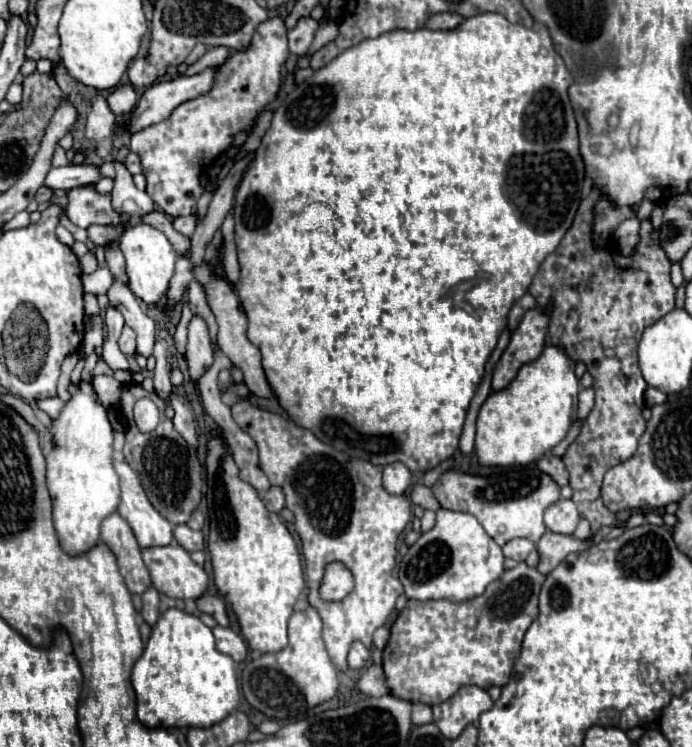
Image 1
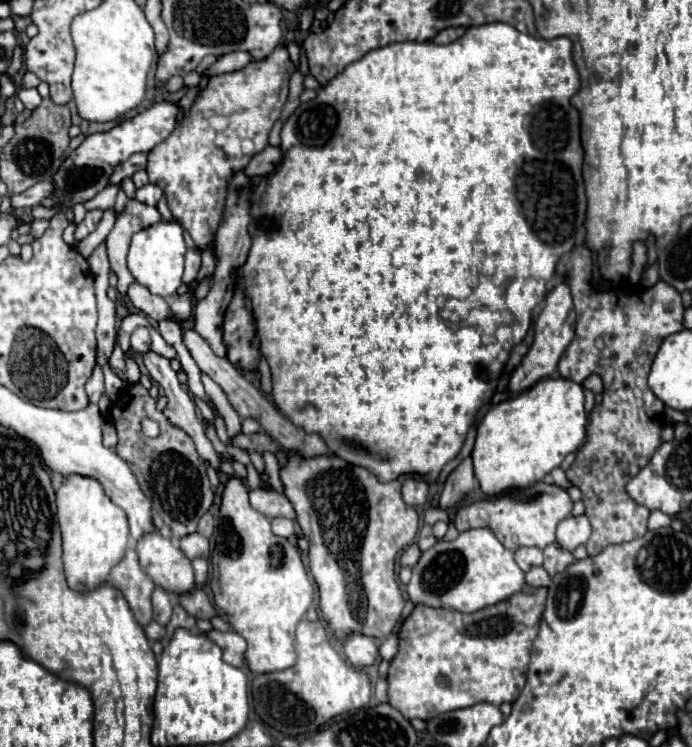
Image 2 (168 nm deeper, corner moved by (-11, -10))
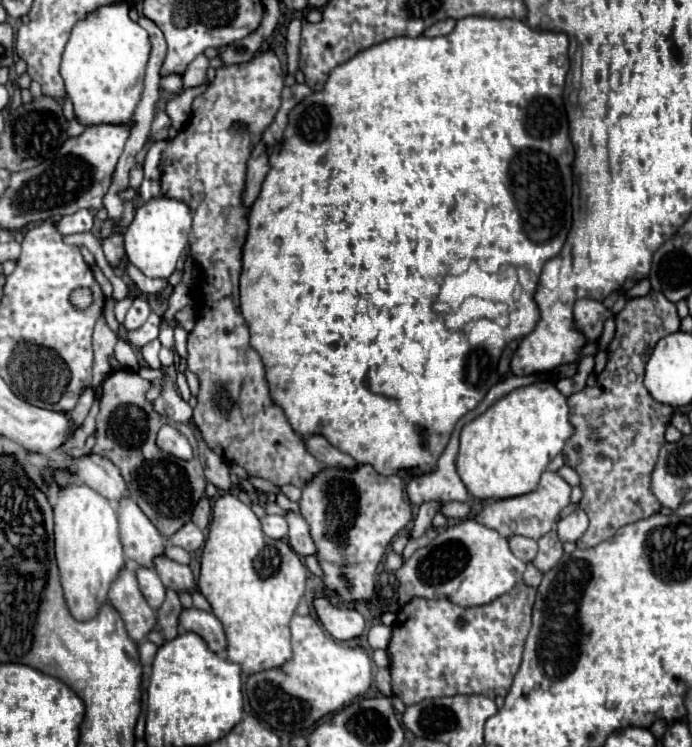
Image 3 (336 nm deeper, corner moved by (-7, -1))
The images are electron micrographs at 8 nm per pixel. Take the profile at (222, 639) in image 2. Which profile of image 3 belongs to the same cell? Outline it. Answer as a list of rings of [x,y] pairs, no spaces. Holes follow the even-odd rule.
[[[196,607],[182,609],[180,627],[184,631],[200,633],[200,637],[208,641],[208,649],[212,649],[214,653],[222,653],[226,649],[226,635],[224,635],[222,623],[208,611],[200,611]]]

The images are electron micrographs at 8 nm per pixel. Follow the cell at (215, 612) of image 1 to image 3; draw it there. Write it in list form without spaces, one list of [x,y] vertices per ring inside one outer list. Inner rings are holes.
[[[160,555],[154,559],[154,569],[160,575],[164,587],[168,589],[174,589],[174,591],[194,591],[196,589],[194,575],[188,565],[180,565],[168,559],[166,555]]]

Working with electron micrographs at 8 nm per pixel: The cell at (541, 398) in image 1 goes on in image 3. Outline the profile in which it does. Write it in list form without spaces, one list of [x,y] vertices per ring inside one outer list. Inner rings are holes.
[[[534,383],[528,387],[514,389],[498,403],[494,403],[486,413],[472,419],[462,427],[460,451],[456,457],[456,471],[466,485],[468,493],[478,499],[508,499],[530,493],[540,483],[540,475],[546,471],[548,463],[562,453],[566,439],[572,435],[572,425],[568,421],[566,397],[552,383]]]

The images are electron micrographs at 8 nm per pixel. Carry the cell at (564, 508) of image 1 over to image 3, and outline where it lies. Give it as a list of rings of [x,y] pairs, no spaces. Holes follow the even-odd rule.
[[[576,509],[574,513],[558,521],[558,537],[562,543],[578,541],[586,529],[588,529],[588,515],[582,509]]]

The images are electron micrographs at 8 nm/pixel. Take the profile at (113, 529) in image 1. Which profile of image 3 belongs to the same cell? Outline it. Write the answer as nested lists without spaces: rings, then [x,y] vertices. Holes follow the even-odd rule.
[[[122,569],[120,577],[108,591],[108,603],[120,613],[134,643],[144,641],[144,637],[156,629],[156,613],[140,593],[134,571]]]

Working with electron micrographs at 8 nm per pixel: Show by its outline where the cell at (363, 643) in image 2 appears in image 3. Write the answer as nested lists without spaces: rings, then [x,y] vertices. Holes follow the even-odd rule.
[[[316,595],[314,611],[318,615],[318,621],[324,625],[324,629],[338,641],[356,639],[364,631],[364,617],[356,609],[336,607],[332,605],[324,595]]]

